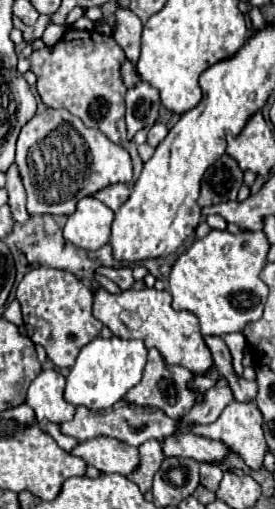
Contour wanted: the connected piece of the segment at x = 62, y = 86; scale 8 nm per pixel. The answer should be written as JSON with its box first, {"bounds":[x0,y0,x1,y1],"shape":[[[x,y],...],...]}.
{"bounds":[31,31,127,143],"shape":[[[97,31],[65,33],[53,49],[39,49],[31,55],[31,71],[37,75],[37,91],[47,107],[65,107],[77,115],[87,127],[99,129],[113,143],[127,141],[125,129],[125,85],[121,81],[119,67],[125,61],[125,53],[117,47],[115,39]]]}

